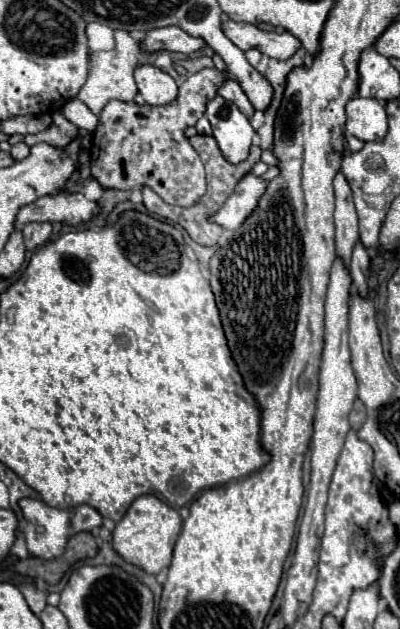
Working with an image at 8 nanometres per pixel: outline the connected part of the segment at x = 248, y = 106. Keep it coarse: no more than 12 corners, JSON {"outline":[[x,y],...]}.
{"outline":[[226,79],[218,95],[252,117],[254,107],[238,81]]}

